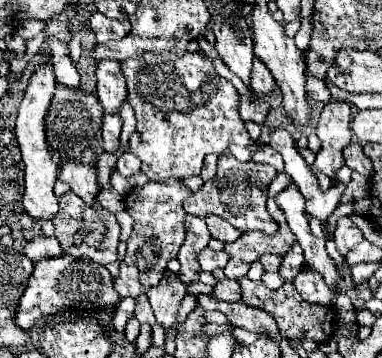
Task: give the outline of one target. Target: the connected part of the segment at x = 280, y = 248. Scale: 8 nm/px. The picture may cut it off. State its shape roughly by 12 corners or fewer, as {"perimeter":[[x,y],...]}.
{"perimeter":[[284,217],[276,235],[244,233],[224,245],[236,259],[260,259],[264,253],[284,255],[292,237]]}

